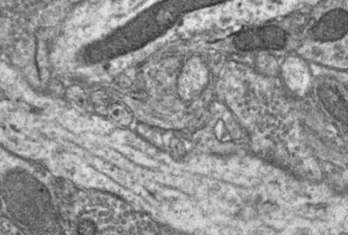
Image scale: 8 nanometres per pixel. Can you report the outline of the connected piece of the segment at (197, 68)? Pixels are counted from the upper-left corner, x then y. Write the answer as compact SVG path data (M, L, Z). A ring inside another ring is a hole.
M188 56L181 67L177 79L177 93L187 104L201 94L211 80L211 72L203 56Z

